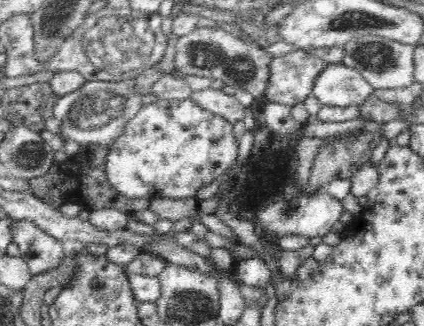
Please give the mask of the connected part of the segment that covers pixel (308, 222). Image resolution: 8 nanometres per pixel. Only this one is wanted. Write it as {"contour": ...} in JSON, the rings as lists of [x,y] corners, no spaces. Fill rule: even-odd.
{"contour":[[[323,191],[302,195],[294,201],[287,201],[282,205],[278,203],[269,205],[257,215],[256,223],[260,224],[267,232],[276,234],[276,236],[282,233],[290,233],[304,235],[310,239],[314,236],[324,237],[340,220],[340,216],[344,212],[342,202]]]}

